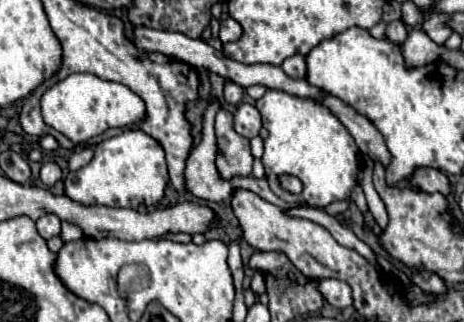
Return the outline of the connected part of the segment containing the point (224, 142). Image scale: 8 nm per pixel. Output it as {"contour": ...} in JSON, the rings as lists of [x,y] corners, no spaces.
{"contour":[[[219,109],[215,117],[215,135],[217,135],[217,157],[215,165],[223,179],[249,177],[253,155],[249,151],[249,139],[241,137],[233,129],[233,113]]]}

